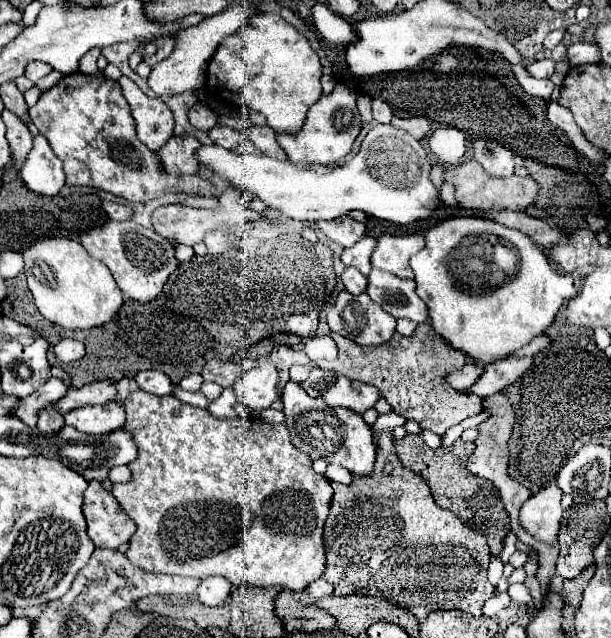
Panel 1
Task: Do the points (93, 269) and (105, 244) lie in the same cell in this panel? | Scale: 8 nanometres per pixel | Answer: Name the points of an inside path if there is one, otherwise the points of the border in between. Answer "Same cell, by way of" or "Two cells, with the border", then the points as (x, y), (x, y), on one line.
Two cells, with the border (77, 238), (90, 256), (97, 258), (110, 269), (125, 299)

